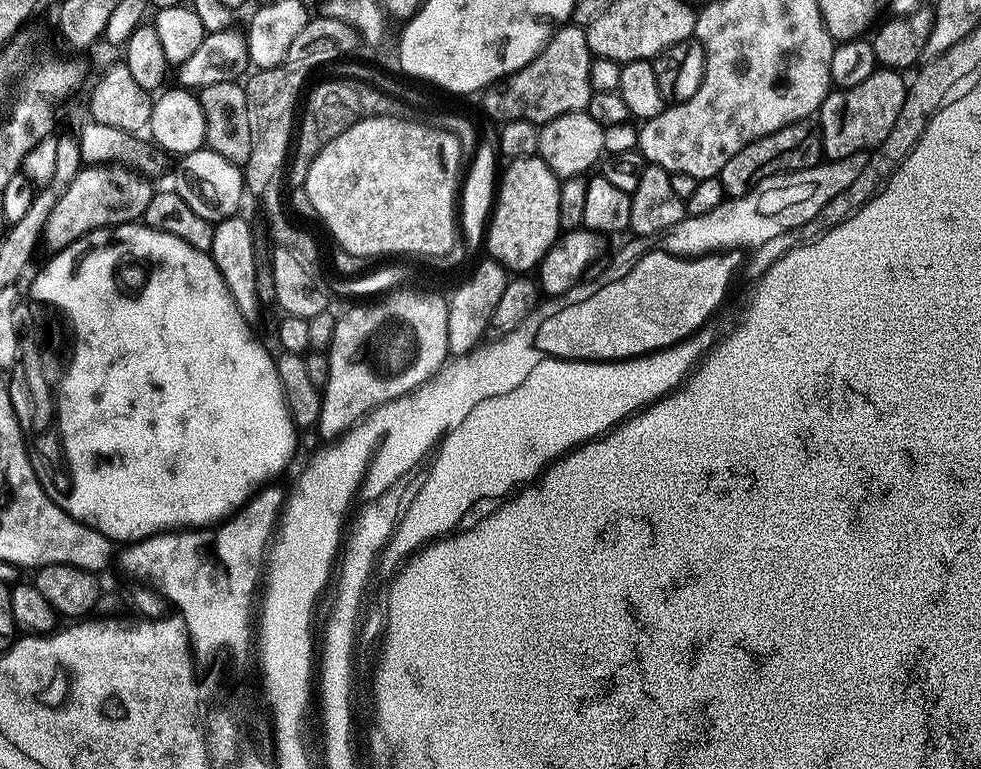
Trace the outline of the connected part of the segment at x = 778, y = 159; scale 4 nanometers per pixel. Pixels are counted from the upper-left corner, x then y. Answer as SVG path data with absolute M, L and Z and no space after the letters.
M807 120L788 124L772 135L766 135L754 143L747 144L734 158L726 162L718 180L719 183L722 182L727 197L743 197L768 177L817 166L823 161L823 153L822 129L819 123Z

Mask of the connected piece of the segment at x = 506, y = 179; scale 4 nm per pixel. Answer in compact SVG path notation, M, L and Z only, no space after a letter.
M536 156L511 161L507 167L499 177L490 223L486 229L487 255L503 264L509 273L528 274L531 268L532 271L539 269L544 256L561 235L561 181Z

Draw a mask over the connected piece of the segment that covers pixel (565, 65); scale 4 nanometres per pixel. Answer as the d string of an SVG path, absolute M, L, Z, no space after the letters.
M569 22L557 28L544 49L525 68L513 72L495 89L497 92L488 100L489 114L496 122L529 120L531 124L543 126L567 112L585 111L593 93L590 86L593 59L583 27Z

